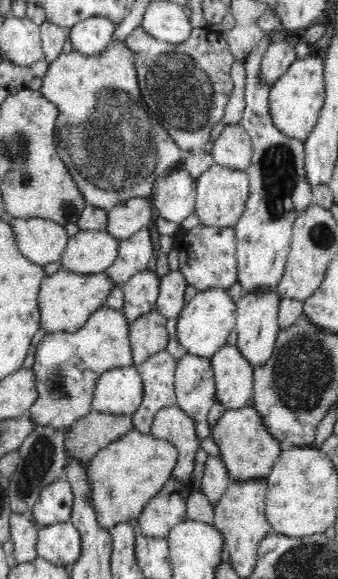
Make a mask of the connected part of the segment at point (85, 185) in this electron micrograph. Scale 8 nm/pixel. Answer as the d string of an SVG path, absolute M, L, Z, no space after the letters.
M112 39L105 51L97 55L86 56L75 49L69 53L63 52L50 63L42 77L40 91L45 99L57 106L58 111L56 150L78 185L86 205L109 211L135 197L150 199L154 181L181 165L178 144L156 119L147 115L137 85L133 52L127 49L124 41L115 39Z

